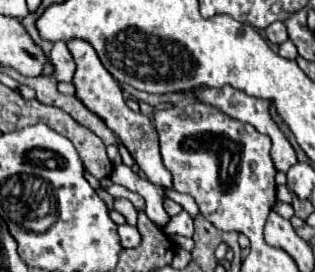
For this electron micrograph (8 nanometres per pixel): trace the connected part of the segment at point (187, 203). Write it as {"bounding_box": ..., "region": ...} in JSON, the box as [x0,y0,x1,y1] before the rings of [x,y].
{"bounding_box":[164,189,200,217],"region":[[[164,189],[164,193],[166,193],[172,201],[176,201],[178,205],[182,205],[182,209],[188,211],[192,217],[196,217],[196,215],[200,213],[200,211],[198,211],[198,205],[194,203],[194,199],[192,199],[190,195],[182,195],[182,193],[174,191],[174,189]]]}

